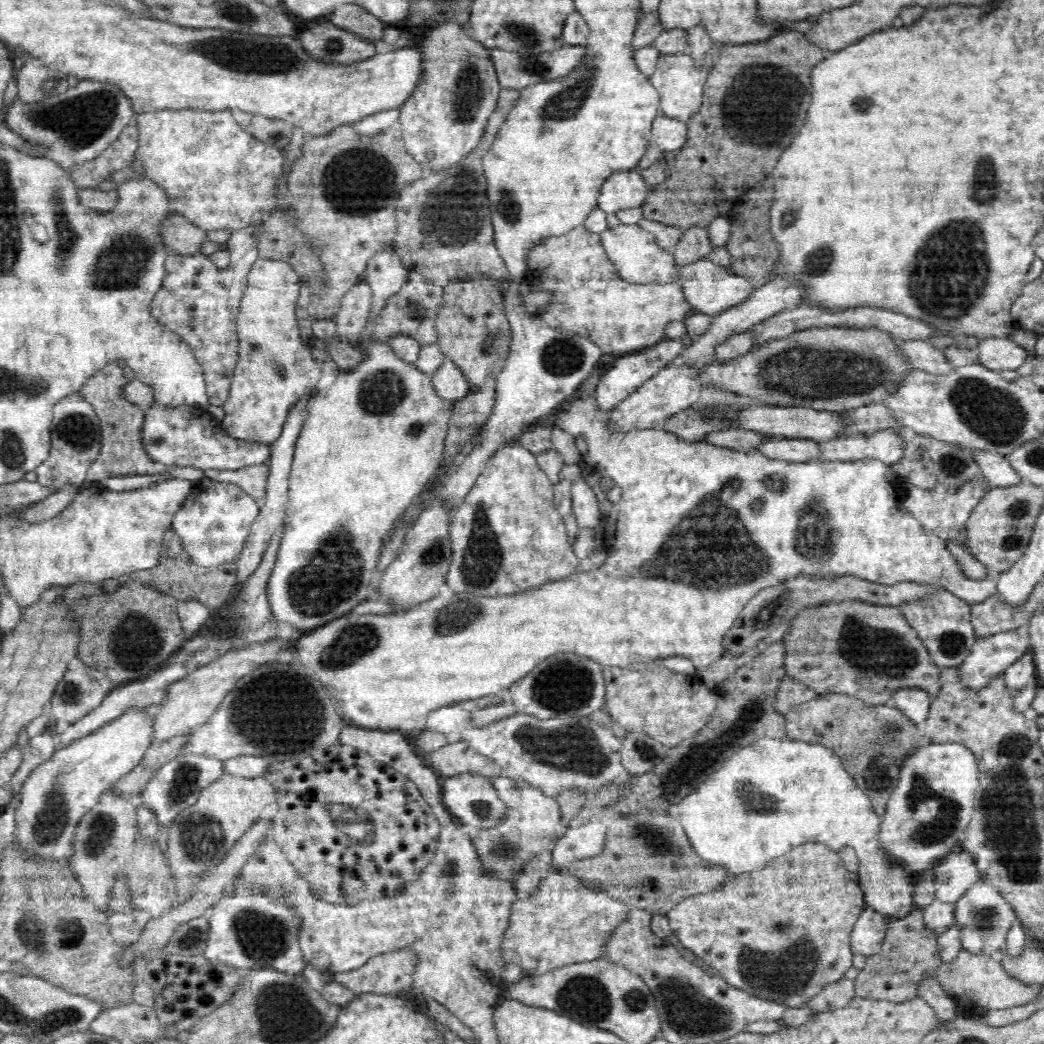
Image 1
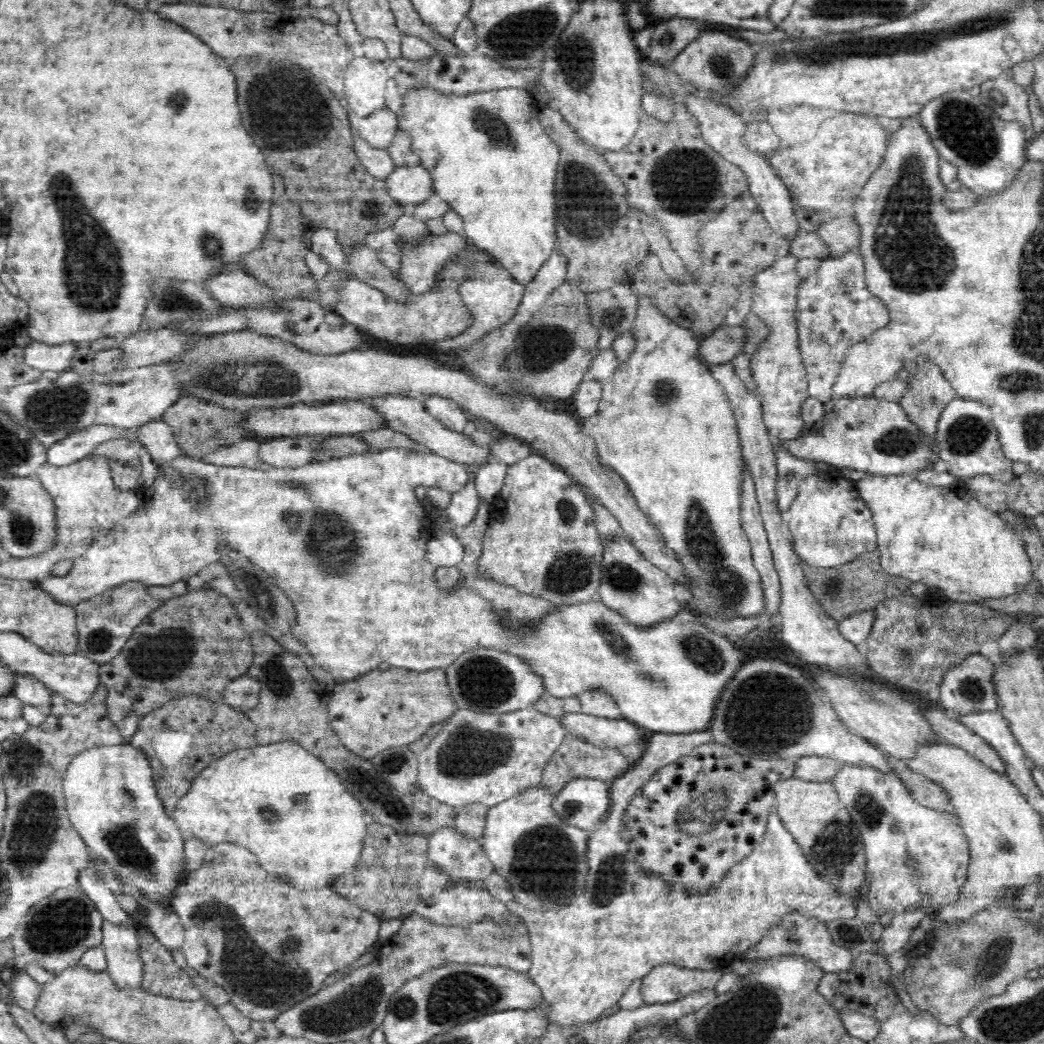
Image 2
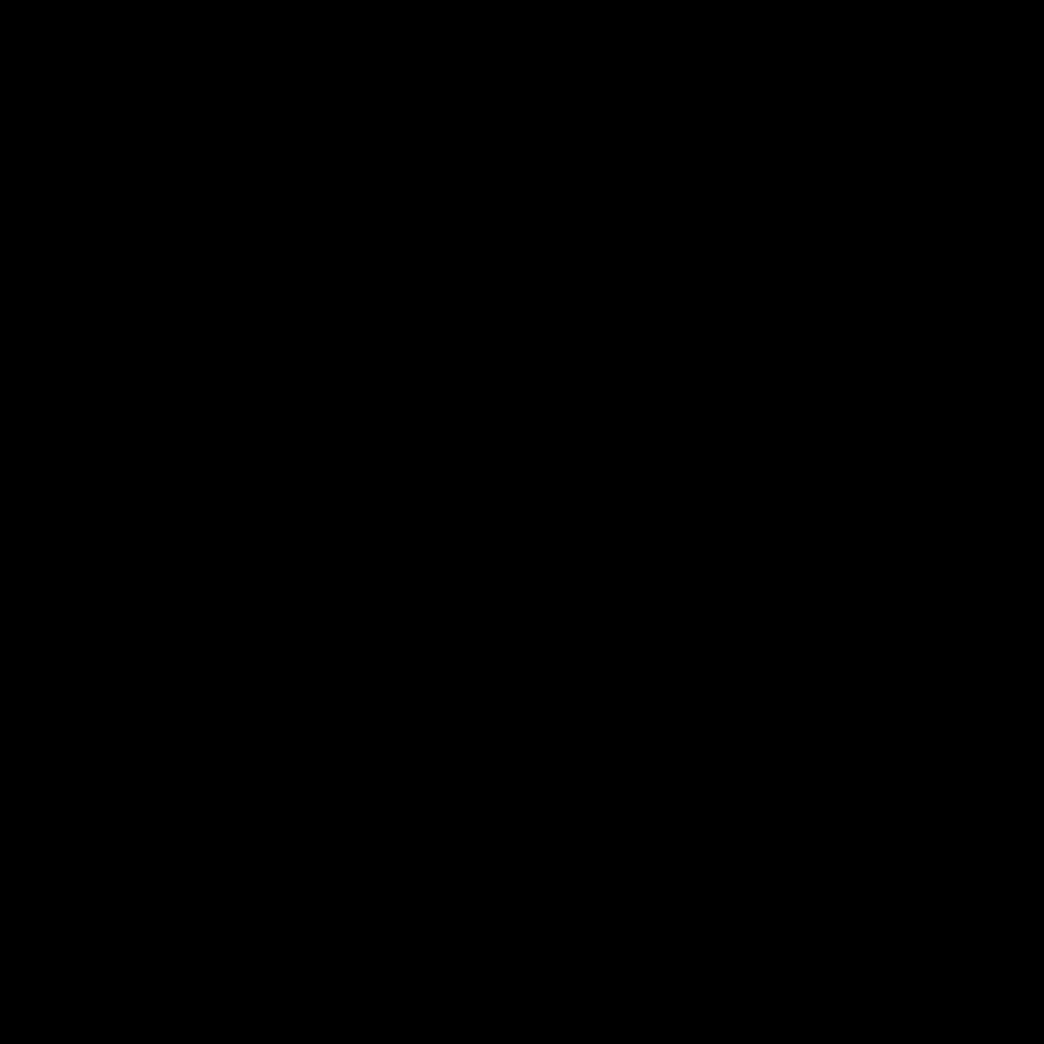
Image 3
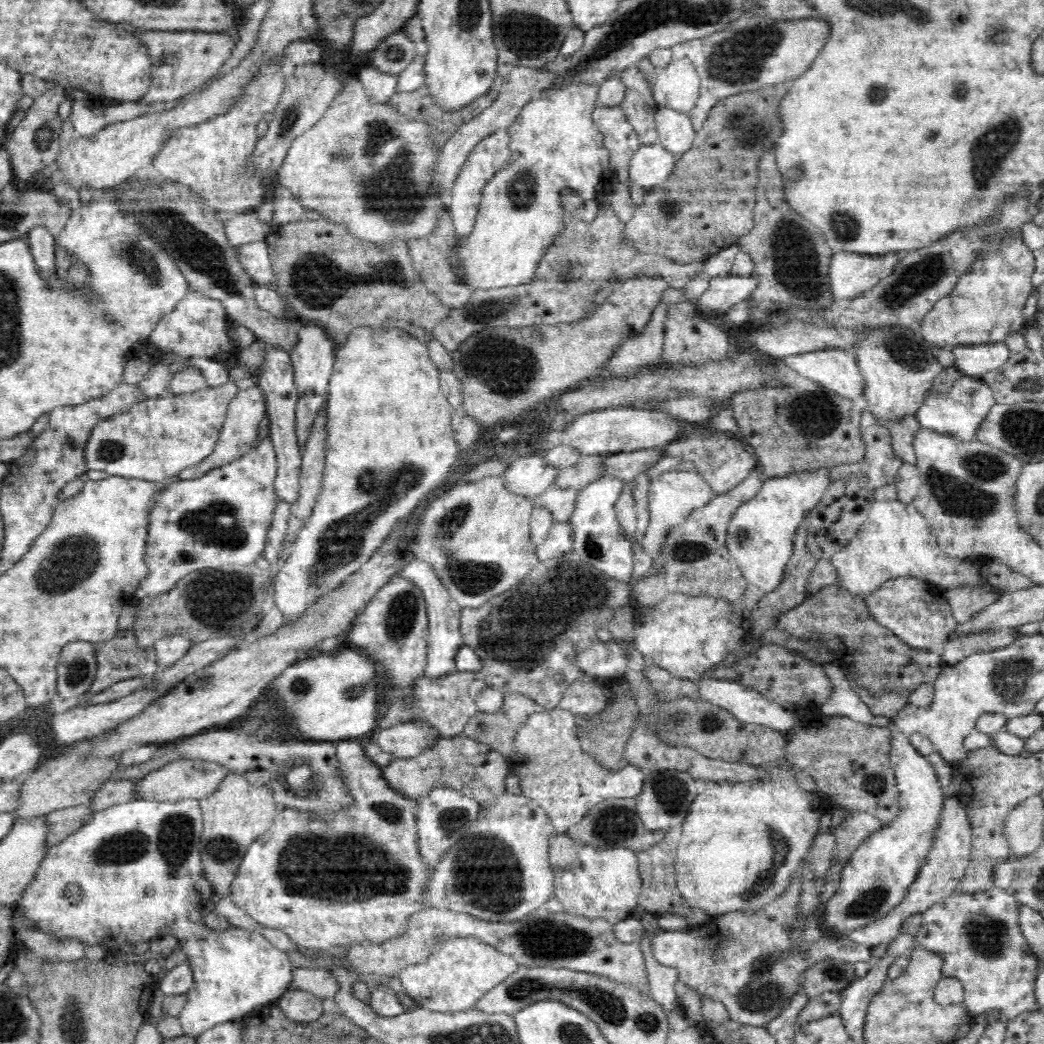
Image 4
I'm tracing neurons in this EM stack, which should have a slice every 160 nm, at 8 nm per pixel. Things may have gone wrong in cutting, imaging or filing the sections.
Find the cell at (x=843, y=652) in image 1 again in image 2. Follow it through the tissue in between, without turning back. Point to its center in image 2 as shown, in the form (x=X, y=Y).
(x=196, y=644)

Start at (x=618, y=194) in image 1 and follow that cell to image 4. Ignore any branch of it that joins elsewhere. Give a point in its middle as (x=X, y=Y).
(x=651, y=166)

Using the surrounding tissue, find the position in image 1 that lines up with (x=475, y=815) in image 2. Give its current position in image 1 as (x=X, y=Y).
(x=568, y=815)

